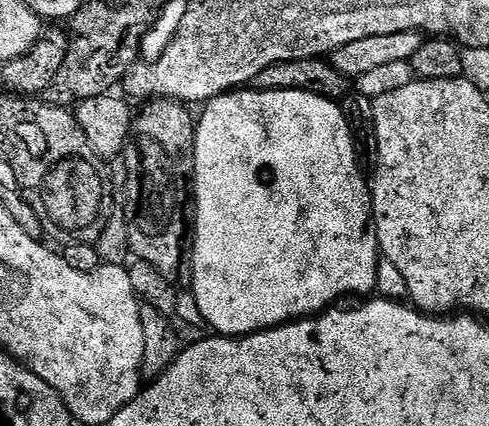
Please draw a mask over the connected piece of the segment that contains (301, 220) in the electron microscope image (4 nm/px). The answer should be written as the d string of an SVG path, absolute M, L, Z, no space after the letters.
M233 89L209 99L196 124L196 170L194 172L194 234L190 239L190 292L196 298L200 315L220 337L252 335L270 327L283 327L286 323L305 317L315 317L329 307L339 304L343 295L368 297L376 290L378 248L376 236L370 230L372 222L372 196L370 183L360 172L356 160L356 143L352 131L344 120L339 102L301 91L258 91Z

